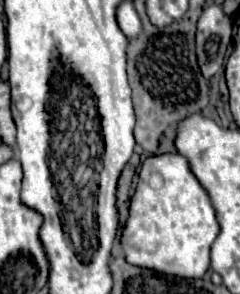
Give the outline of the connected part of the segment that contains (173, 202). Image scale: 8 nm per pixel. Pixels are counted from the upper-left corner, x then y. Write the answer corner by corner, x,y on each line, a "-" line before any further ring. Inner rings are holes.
182,154
150,156
144,160
138,178
138,188
132,194
130,218
122,232
122,246
128,262
180,278
202,278
210,268
210,246
220,234
220,224
216,222
216,210
208,192
192,174
190,162

